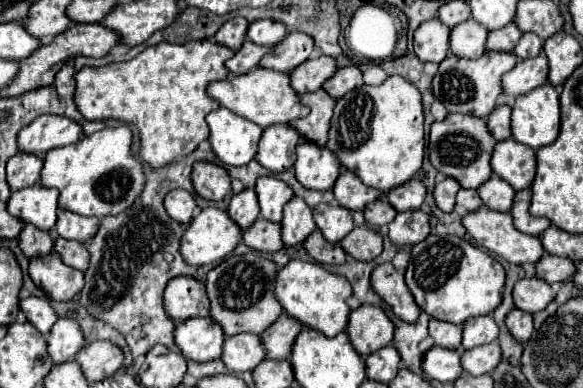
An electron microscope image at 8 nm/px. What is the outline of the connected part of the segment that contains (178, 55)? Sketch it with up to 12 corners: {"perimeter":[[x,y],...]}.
{"perimeter":[[159,42],[77,72],[87,120],[141,132],[163,168],[209,138],[207,86],[235,52]]}

